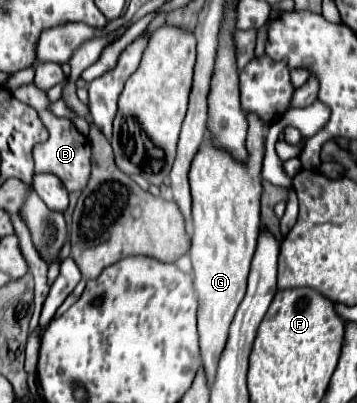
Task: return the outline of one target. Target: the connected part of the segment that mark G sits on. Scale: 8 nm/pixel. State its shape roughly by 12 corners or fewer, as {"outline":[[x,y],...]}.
{"outline":[[264,125],[248,163],[206,139],[190,167],[194,289],[208,383],[246,295]]}

